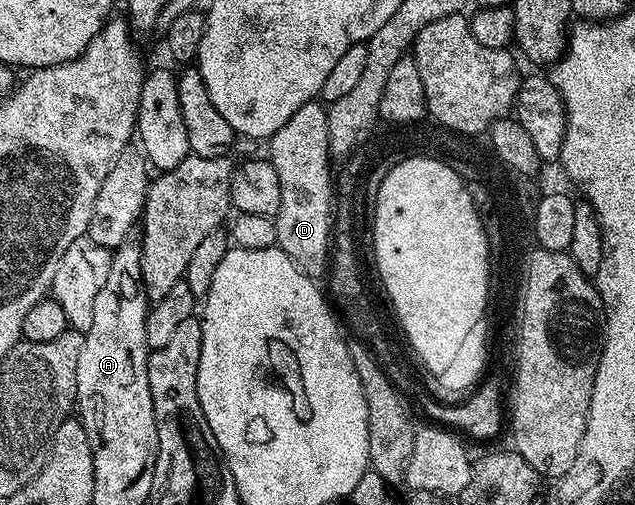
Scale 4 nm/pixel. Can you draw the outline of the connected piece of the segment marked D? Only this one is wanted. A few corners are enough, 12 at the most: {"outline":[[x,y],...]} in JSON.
{"outline":[[325,104],[267,140],[282,189],[276,246],[329,270],[334,193]]}

